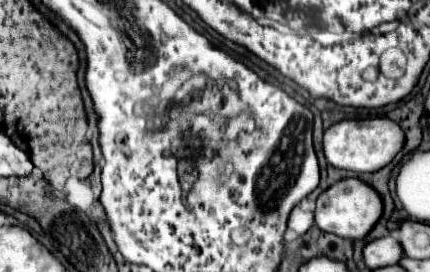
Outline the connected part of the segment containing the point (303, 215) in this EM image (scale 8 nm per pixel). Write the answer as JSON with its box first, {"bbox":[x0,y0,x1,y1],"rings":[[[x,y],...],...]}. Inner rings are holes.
{"bbox":[289,205,313,235],"rings":[[[299,205],[291,211],[289,217],[289,229],[295,231],[297,235],[307,233],[307,229],[313,225],[313,213],[311,211],[303,211]]]}

